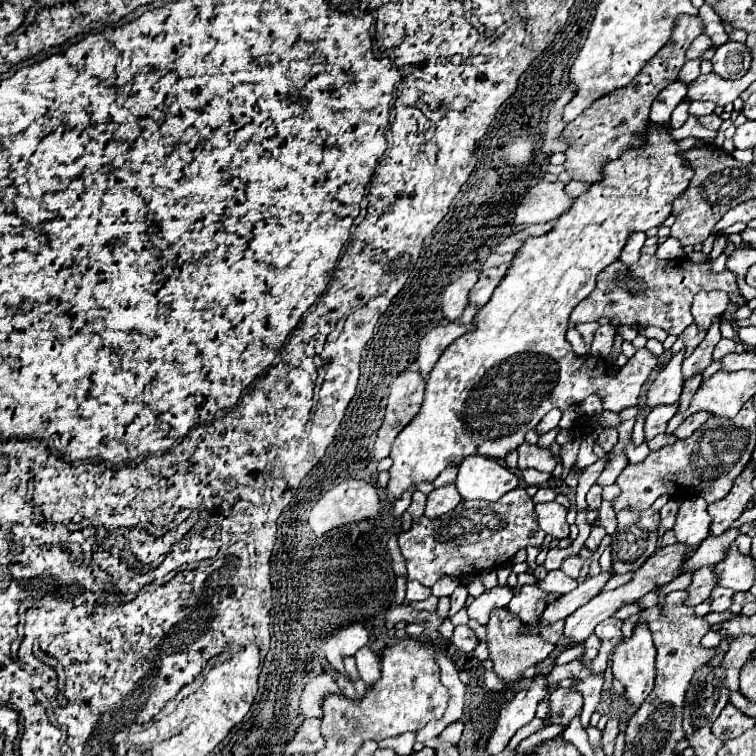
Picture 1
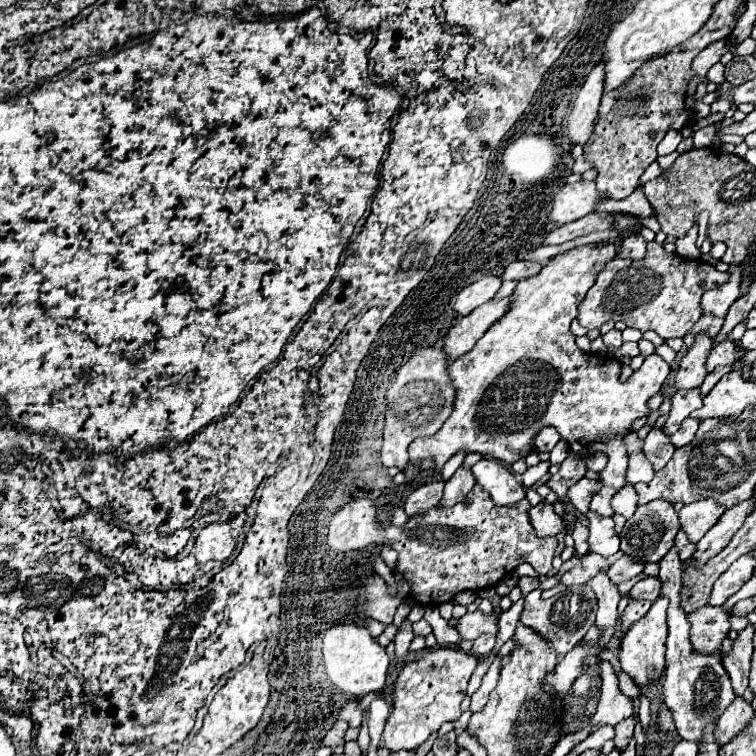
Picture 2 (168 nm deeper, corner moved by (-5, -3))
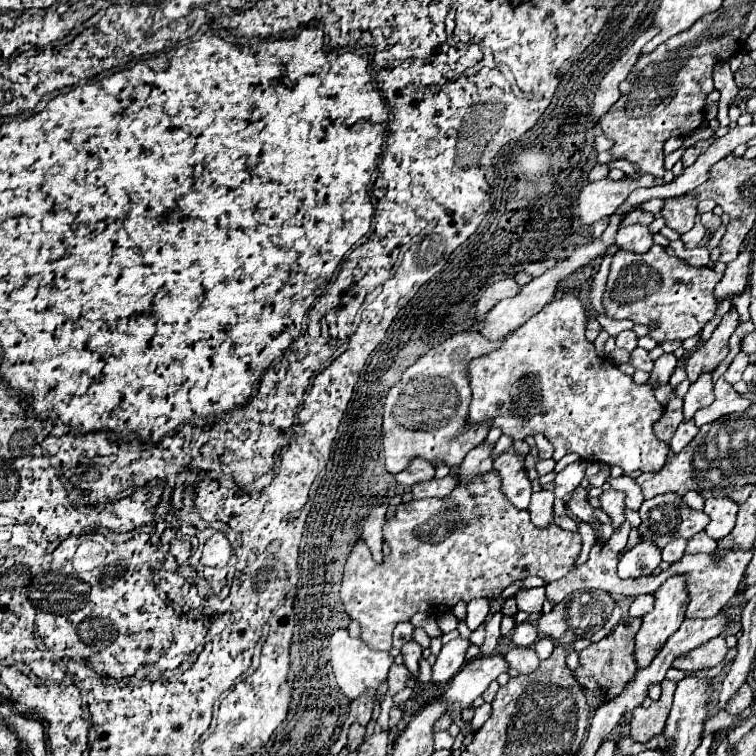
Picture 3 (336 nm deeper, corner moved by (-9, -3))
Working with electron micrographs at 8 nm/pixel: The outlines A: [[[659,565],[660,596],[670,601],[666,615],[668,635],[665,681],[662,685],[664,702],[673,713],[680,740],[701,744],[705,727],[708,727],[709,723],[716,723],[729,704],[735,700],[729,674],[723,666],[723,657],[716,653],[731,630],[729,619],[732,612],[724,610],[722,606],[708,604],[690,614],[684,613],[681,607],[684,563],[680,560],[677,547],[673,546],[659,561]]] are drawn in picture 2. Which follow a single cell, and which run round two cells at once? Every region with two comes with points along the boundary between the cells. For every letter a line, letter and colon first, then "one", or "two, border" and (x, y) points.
A: two, border (686, 614), (686, 619), (690, 624), (689, 641), (691, 647), (698, 653), (716, 653)

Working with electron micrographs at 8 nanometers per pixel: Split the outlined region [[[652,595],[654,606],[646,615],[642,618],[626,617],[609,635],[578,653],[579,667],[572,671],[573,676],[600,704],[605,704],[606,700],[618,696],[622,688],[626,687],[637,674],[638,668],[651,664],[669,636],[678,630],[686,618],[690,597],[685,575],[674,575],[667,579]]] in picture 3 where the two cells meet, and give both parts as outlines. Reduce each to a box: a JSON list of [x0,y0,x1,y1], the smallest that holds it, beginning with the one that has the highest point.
[[635,575,690,668],[573,617,642,704]]

